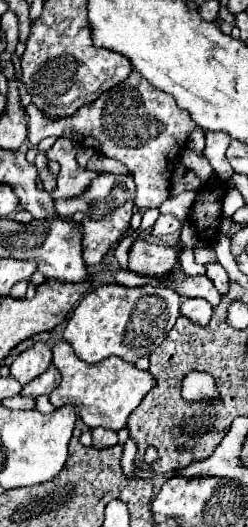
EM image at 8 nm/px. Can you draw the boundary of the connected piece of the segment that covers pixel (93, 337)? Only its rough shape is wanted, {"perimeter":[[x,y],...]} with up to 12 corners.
{"perimeter":[[102,284],[64,340],[88,364],[150,356],[180,316],[164,286]]}

